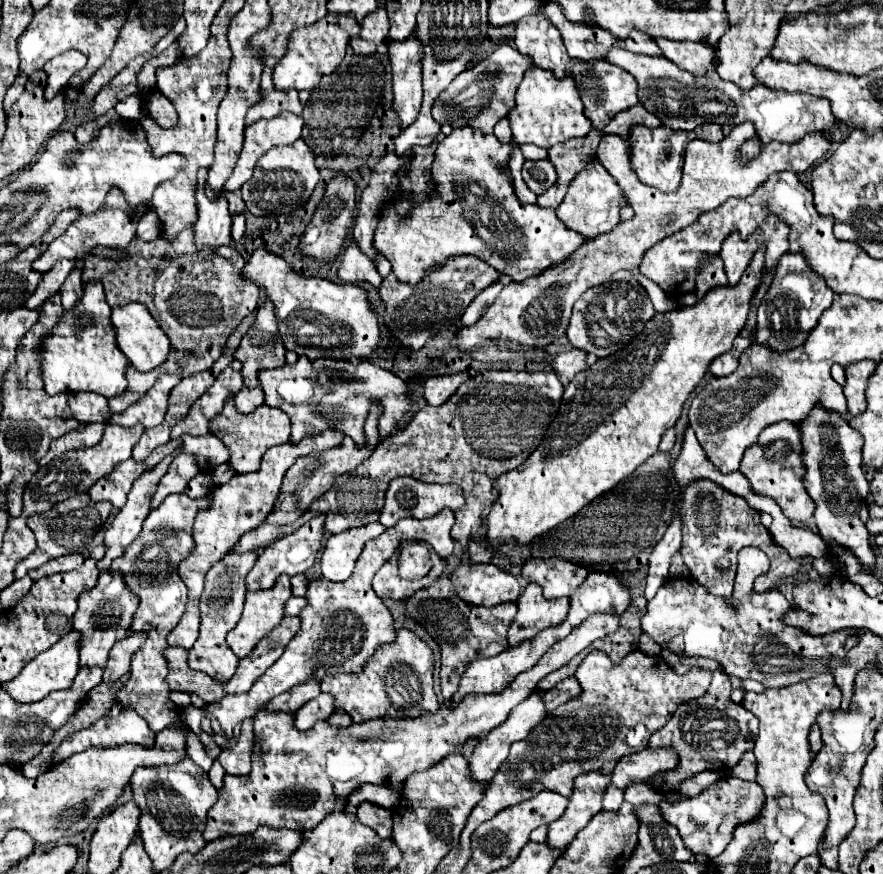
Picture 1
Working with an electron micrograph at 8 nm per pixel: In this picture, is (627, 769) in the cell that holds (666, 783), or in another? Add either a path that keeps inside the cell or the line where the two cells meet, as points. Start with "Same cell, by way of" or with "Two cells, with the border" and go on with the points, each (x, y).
Two cells, with the border (648, 747), (675, 748), (679, 754), (679, 764), (675, 770), (661, 773), (661, 775), (657, 775), (655, 779), (651, 779), (648, 783)

